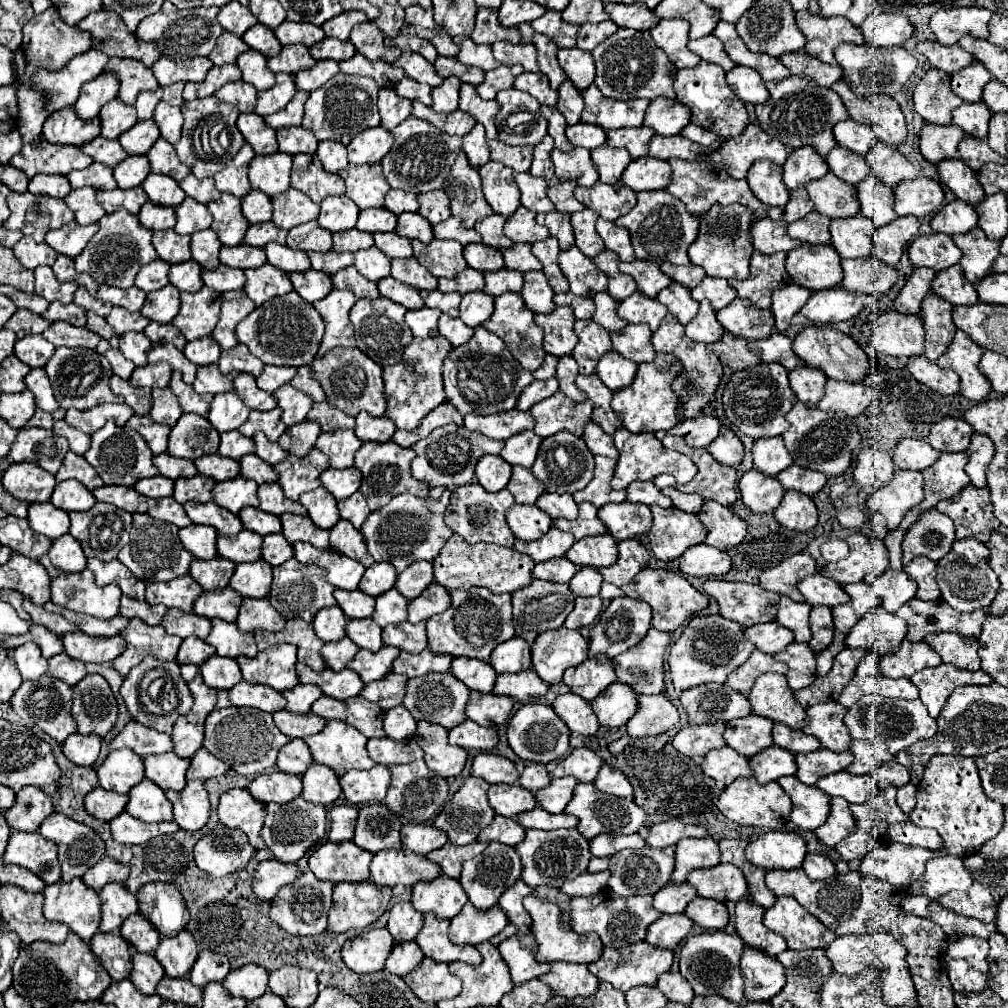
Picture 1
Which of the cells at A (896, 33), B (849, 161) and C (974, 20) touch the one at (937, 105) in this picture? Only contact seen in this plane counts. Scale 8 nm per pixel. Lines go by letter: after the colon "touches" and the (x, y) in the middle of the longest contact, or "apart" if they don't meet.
A: apart
B: apart
C: apart

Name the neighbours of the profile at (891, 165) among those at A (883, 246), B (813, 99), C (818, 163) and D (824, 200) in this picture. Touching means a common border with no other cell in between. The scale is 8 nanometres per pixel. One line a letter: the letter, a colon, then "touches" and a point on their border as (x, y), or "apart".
A: apart
B: apart
C: apart
D: apart

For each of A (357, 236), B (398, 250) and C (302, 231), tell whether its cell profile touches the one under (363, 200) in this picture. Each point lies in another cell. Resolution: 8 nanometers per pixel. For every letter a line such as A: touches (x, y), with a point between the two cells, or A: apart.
A: apart
B: apart
C: apart

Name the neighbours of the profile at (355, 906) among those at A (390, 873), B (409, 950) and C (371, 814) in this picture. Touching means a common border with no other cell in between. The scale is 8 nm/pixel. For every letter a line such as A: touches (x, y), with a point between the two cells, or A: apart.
A: touches (378, 885)
B: apart
C: apart

